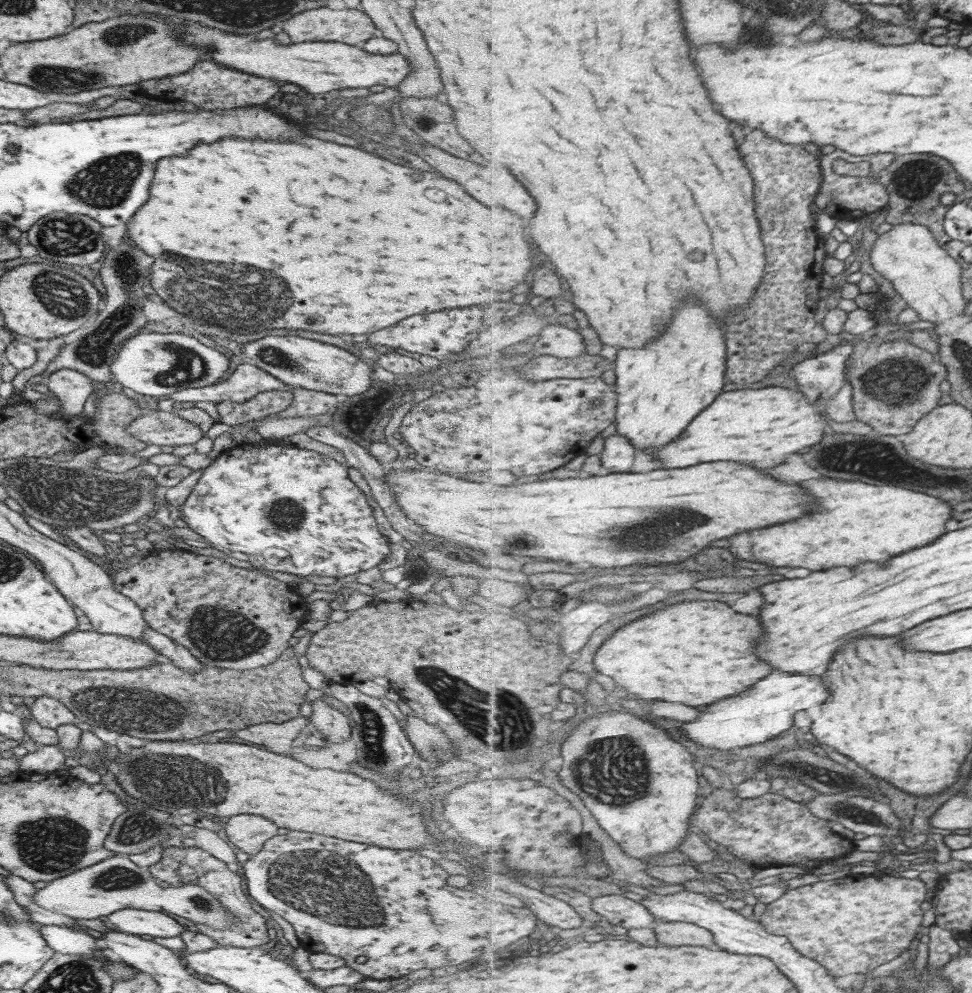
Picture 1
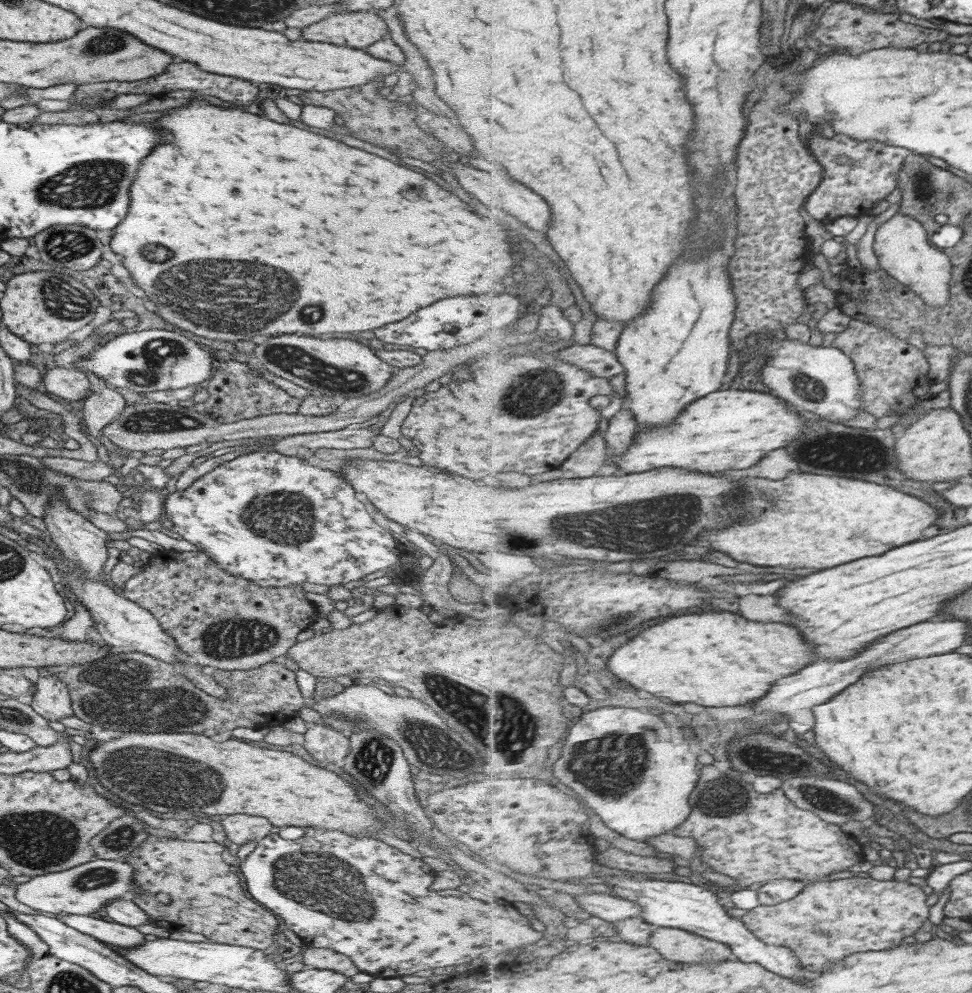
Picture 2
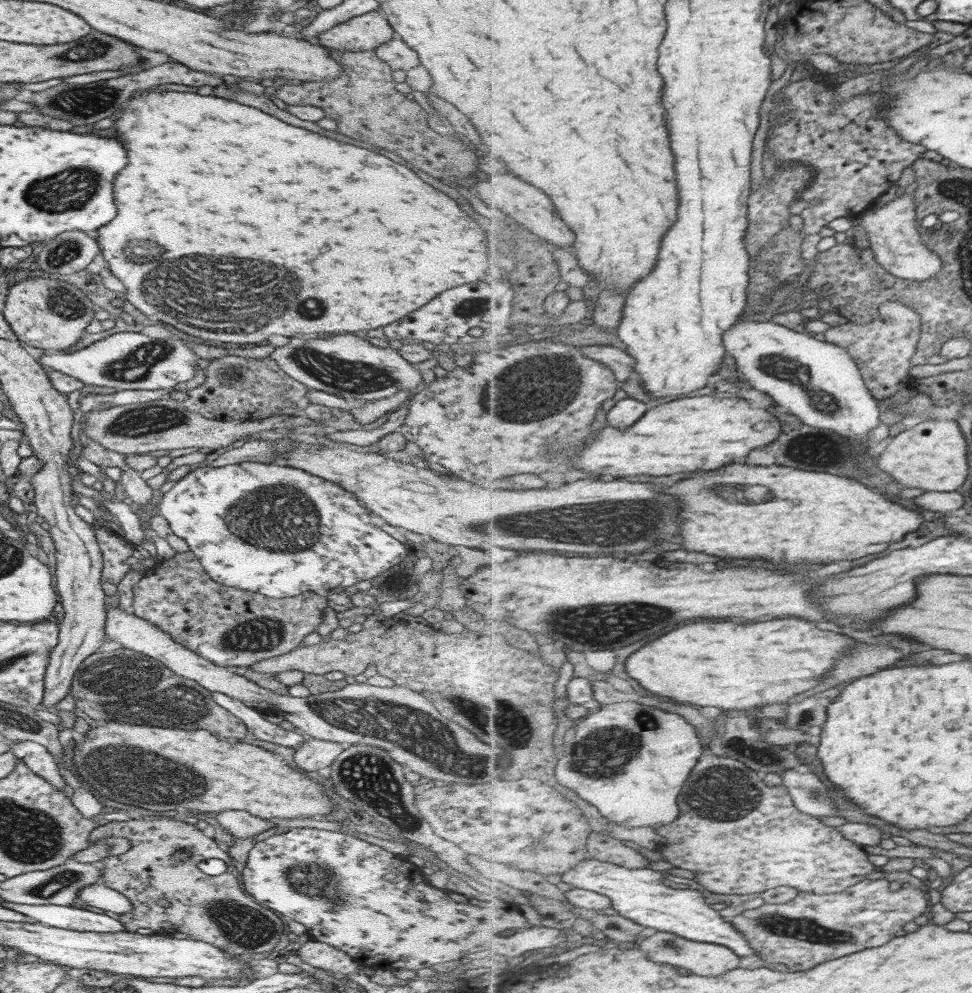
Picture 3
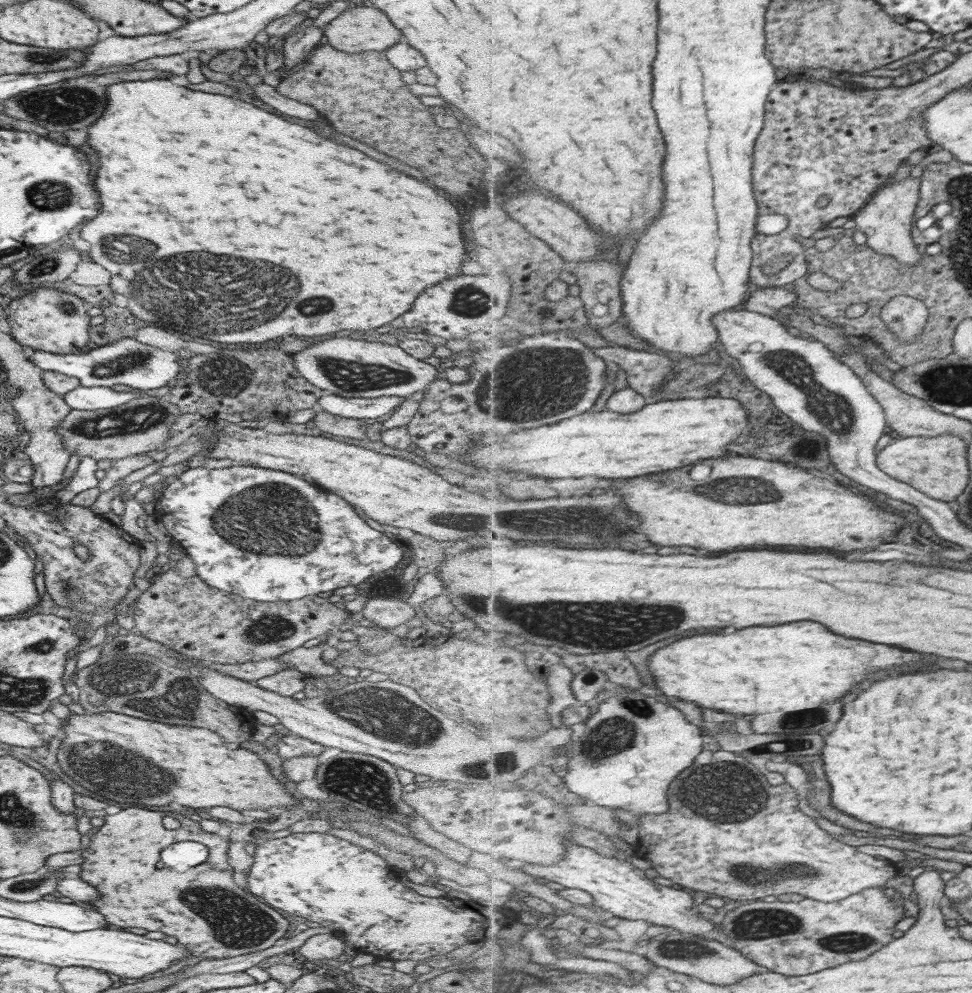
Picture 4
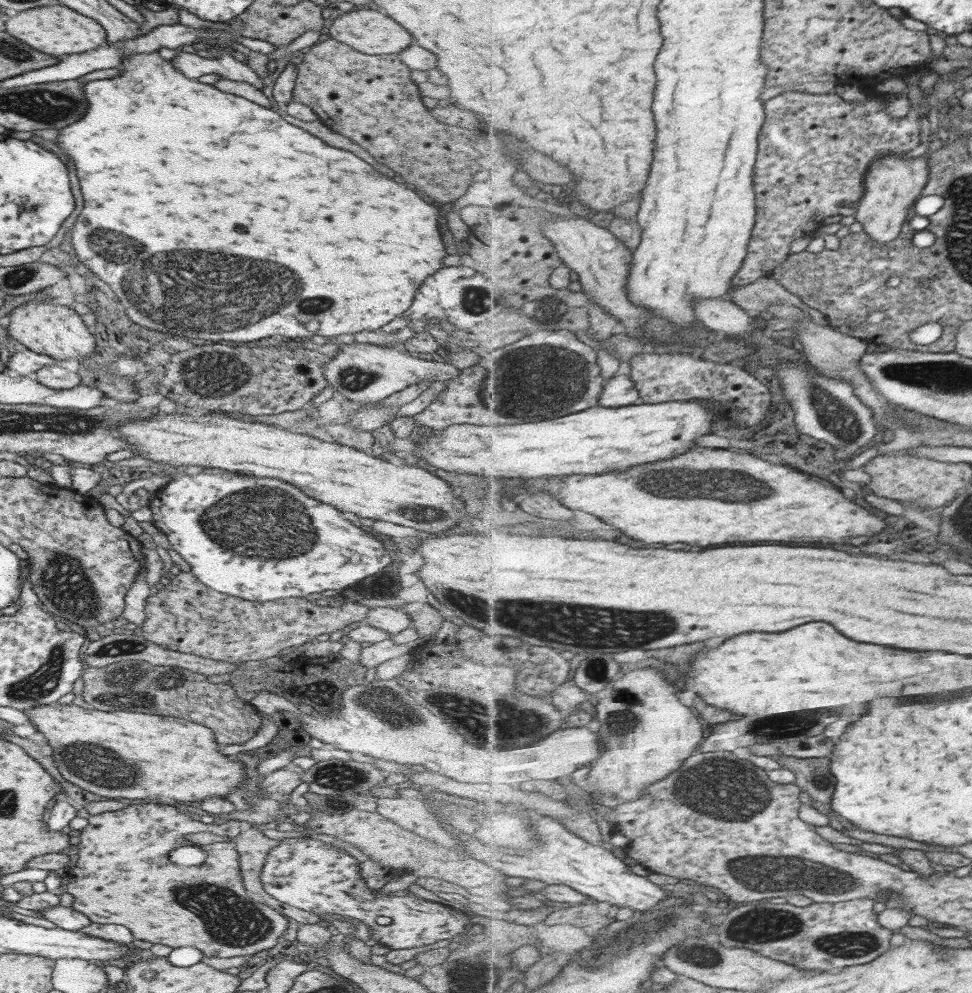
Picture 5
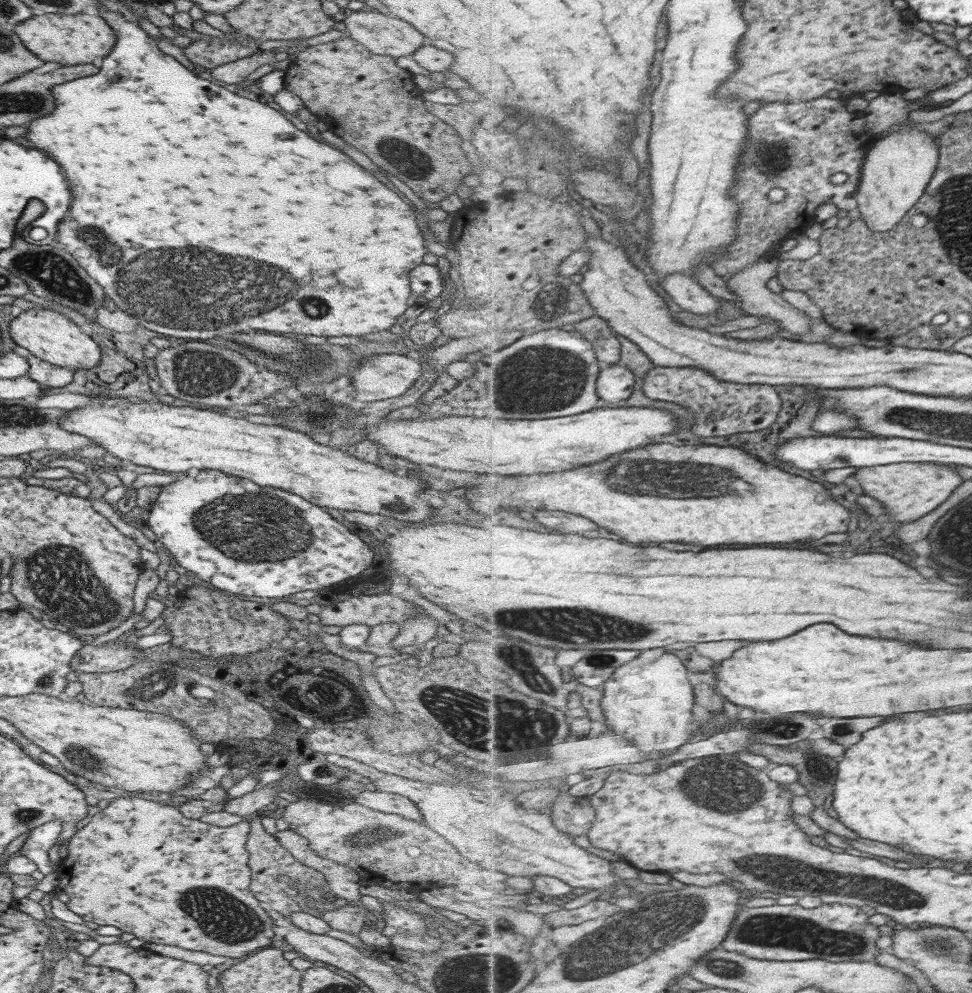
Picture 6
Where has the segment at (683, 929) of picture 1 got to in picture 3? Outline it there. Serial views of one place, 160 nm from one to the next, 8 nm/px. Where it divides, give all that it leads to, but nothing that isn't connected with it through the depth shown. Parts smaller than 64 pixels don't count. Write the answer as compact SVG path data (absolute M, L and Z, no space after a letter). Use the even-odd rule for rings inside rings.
M657 931L655 934L643 939L641 948L654 962L673 964L687 968L699 976L721 976L729 970L735 970L741 964L741 958L731 950L721 944L711 944L707 942L691 941L676 934Z

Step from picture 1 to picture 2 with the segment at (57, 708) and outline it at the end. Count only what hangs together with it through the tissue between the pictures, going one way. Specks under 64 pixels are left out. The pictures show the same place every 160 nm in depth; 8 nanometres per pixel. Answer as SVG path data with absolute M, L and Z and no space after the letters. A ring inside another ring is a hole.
M41 667L34 684L34 693L28 699L29 706L45 720L58 721L72 714L70 696L64 682L56 677L63 667Z

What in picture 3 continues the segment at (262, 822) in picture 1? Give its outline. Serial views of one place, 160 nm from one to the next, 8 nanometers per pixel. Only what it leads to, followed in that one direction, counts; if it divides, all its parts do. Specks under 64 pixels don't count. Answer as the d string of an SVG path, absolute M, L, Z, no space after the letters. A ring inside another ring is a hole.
M225 810L212 814L224 833L235 838L249 838L258 835L275 825L268 820L251 816L241 810Z

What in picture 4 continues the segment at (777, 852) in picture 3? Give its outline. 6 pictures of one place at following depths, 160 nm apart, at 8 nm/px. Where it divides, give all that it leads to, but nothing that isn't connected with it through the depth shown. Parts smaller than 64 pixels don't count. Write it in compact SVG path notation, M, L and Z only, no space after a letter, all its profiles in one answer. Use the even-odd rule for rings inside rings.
M704 750L695 759L693 768L687 768L687 772L671 784L671 808L667 814L641 818L638 824L640 845L633 853L651 861L660 875L673 884L735 901L752 902L765 896L795 893L819 902L835 902L866 888L884 887L891 878L898 876L898 868L889 860L877 860L875 856L859 852L857 847L843 844L836 834L819 827L815 818L799 810L800 799L794 786L776 787L755 764L747 762L740 754Z

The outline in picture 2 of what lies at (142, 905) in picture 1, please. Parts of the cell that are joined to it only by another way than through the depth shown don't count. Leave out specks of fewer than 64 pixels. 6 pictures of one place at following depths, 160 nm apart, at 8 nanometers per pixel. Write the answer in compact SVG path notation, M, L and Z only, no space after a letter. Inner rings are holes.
M95 858L91 862L79 864L63 872L31 877L29 882L23 882L14 888L14 895L21 904L39 913L87 916L101 910L110 900L122 898L131 901L133 897L144 895L146 892L133 885L133 875L133 868L129 864Z

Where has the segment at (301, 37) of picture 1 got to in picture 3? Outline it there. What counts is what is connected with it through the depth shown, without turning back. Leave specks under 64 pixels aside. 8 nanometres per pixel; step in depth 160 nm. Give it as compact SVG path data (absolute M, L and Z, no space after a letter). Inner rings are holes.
M372 10L320 32L315 43L334 51L373 51L394 38L393 32L381 11Z

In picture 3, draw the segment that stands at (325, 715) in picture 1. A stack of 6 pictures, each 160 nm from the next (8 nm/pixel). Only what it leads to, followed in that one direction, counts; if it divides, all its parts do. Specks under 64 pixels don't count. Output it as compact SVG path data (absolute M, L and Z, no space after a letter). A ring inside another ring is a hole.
M305 736L304 741L294 749L293 764L305 774L312 775L319 768L329 766L333 759L347 746L349 744Z

